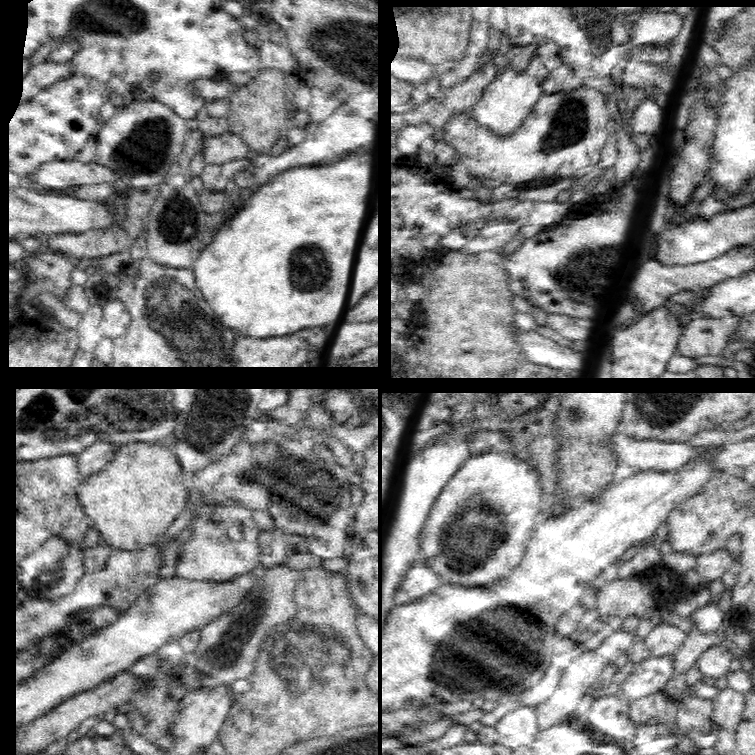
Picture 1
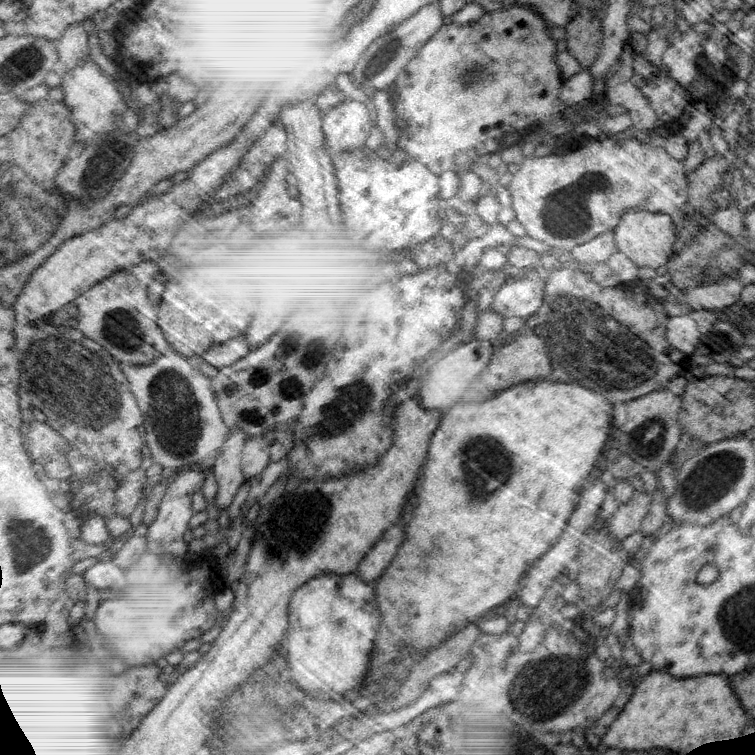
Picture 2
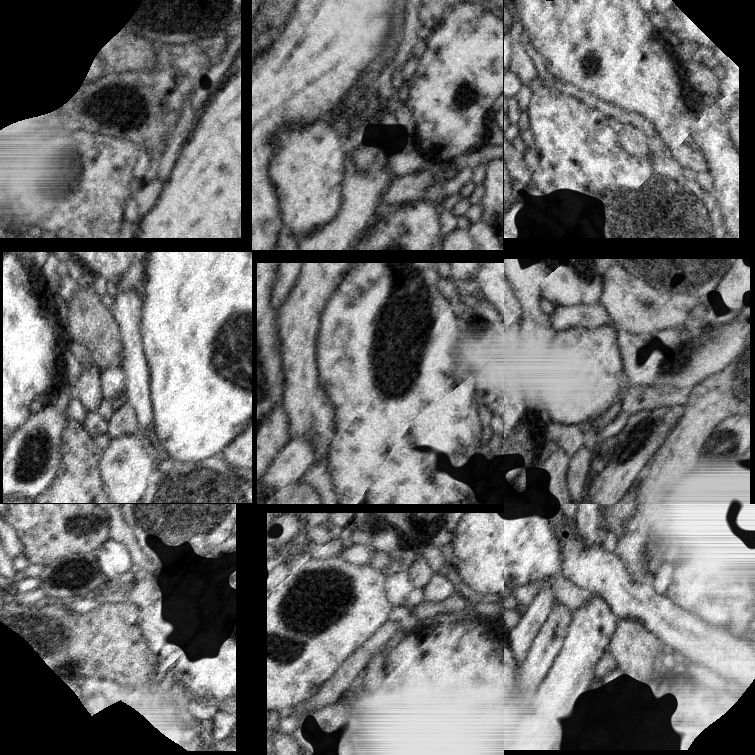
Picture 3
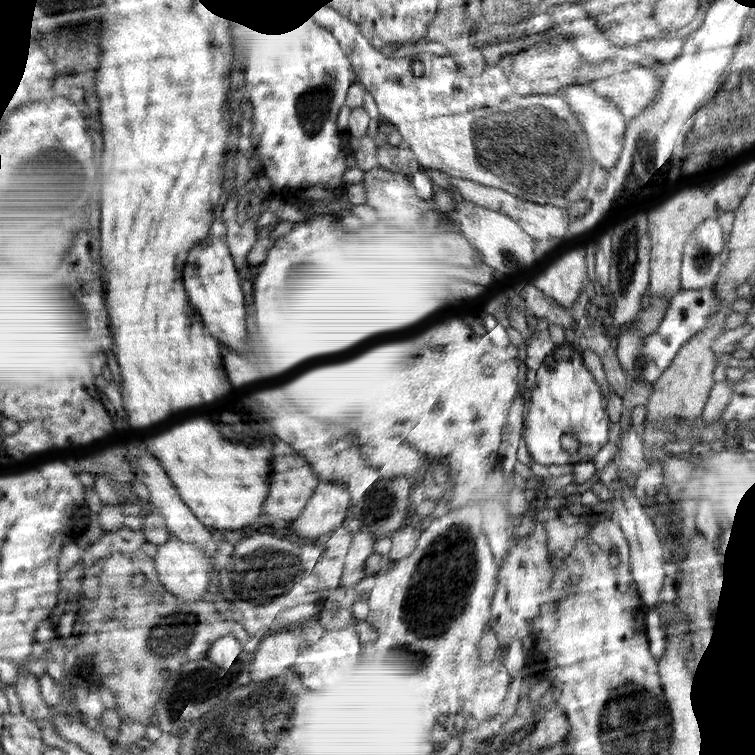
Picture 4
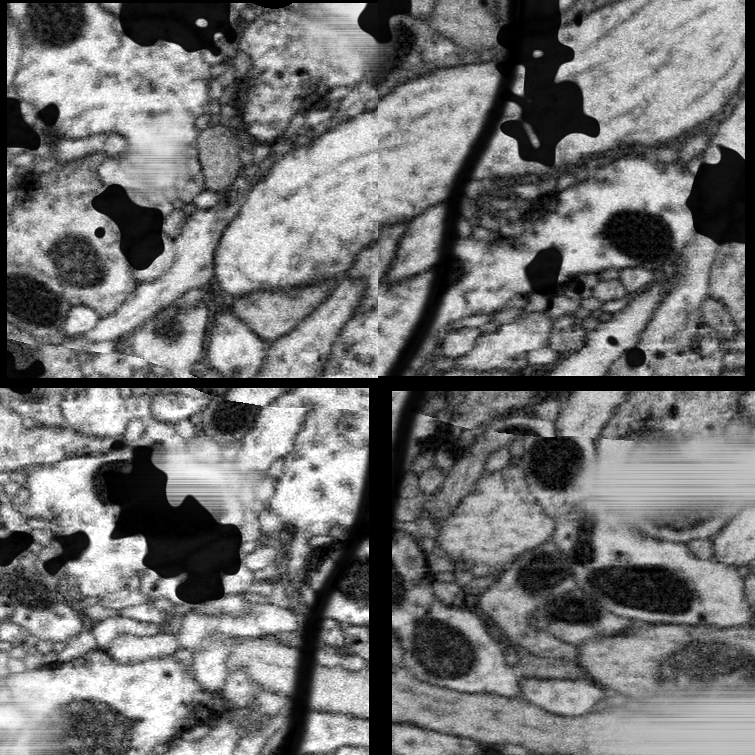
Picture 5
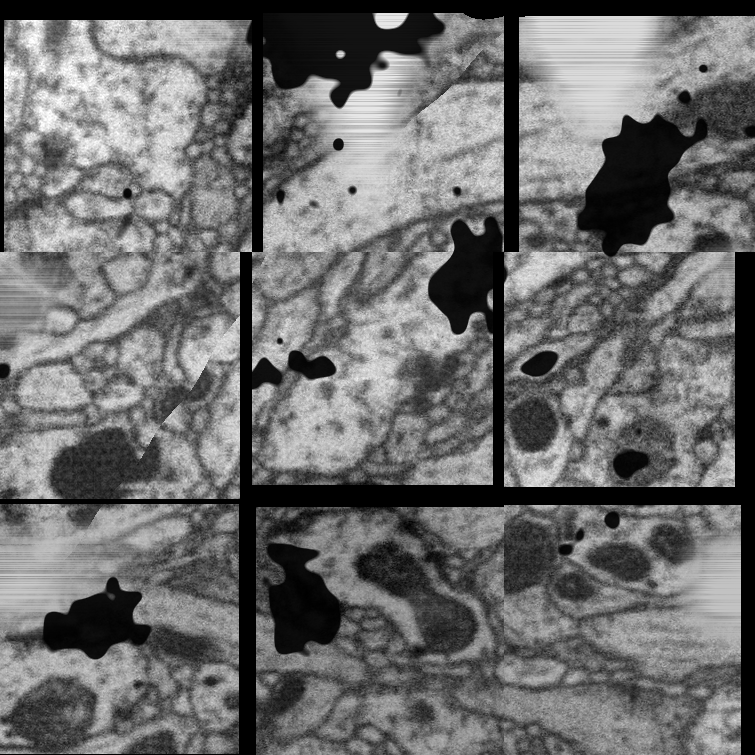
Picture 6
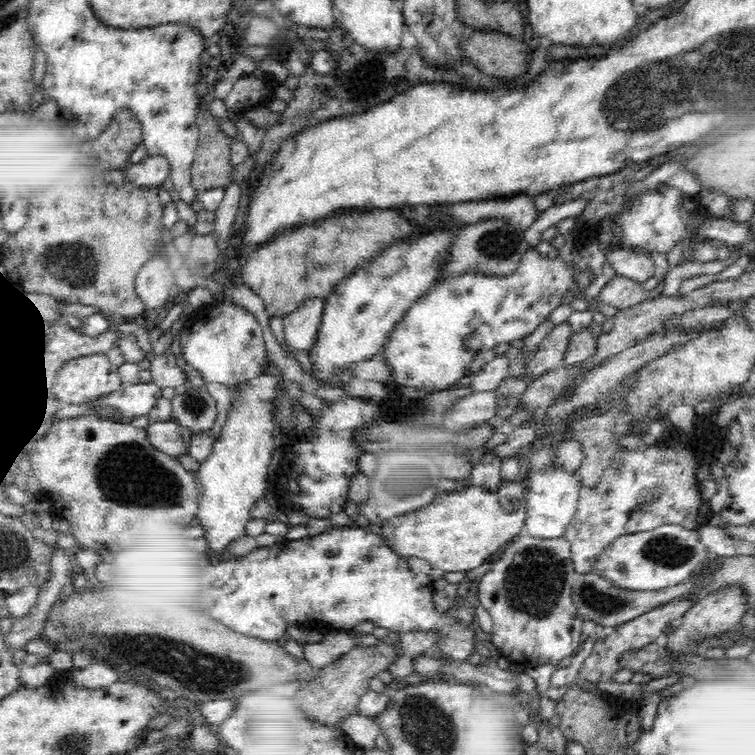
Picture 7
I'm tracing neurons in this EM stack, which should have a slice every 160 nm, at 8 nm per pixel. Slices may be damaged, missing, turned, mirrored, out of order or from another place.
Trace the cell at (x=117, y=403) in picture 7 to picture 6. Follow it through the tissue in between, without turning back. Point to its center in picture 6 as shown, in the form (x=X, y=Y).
(x=122, y=394)

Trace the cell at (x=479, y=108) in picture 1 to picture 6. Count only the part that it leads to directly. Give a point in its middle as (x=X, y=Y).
(x=55, y=387)

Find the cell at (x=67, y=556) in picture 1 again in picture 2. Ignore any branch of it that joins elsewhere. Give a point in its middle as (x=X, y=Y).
(x=273, y=213)

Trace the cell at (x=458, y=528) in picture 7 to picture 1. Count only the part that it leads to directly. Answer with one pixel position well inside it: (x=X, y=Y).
(x=143, y=489)

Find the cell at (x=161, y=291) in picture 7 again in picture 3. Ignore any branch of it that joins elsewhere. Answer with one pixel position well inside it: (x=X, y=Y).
(x=129, y=473)

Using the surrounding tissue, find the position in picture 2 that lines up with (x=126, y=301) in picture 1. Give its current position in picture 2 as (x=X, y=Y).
(x=679, y=349)

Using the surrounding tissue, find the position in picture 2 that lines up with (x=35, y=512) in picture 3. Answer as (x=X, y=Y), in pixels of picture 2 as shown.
(x=734, y=414)

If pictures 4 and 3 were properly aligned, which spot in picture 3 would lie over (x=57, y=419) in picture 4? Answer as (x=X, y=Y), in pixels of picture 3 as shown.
(x=70, y=207)

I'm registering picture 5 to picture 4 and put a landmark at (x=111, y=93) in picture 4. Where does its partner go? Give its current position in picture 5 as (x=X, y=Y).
(x=580, y=32)

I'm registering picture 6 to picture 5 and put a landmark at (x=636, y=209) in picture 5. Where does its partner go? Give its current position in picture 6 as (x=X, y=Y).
(x=700, y=222)

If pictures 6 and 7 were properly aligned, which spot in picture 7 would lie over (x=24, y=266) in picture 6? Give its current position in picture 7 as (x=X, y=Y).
(x=64, y=276)

